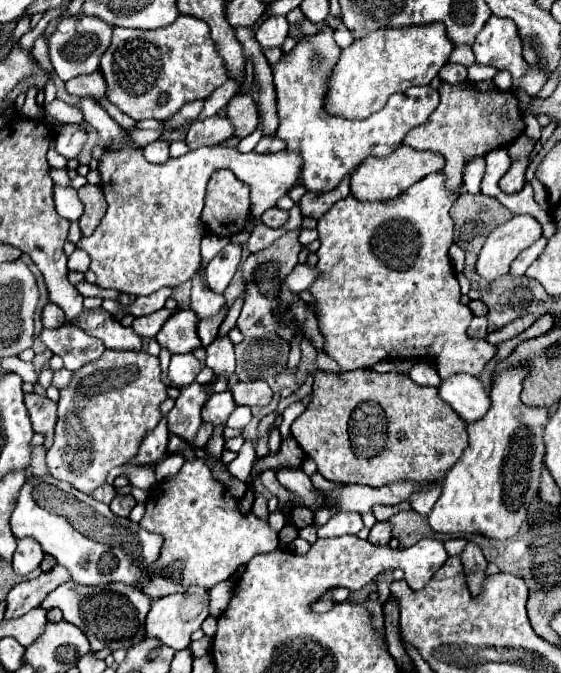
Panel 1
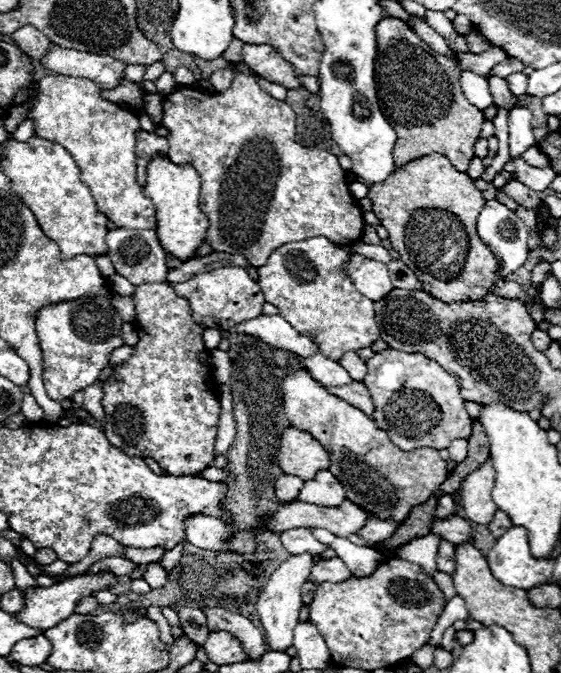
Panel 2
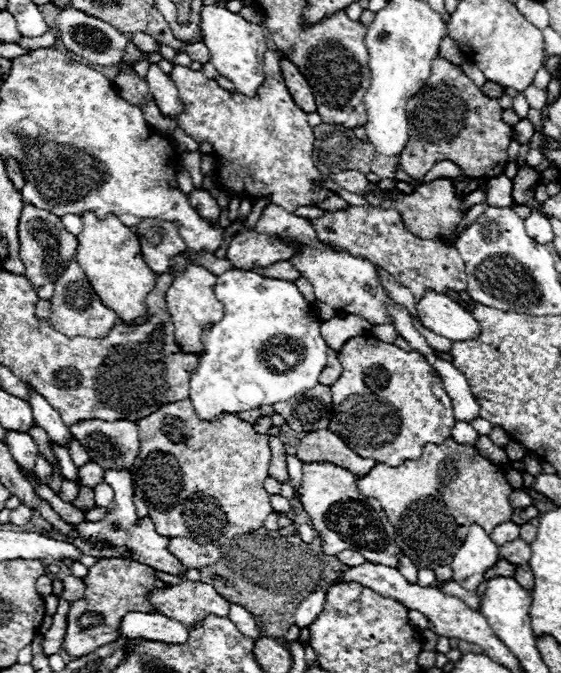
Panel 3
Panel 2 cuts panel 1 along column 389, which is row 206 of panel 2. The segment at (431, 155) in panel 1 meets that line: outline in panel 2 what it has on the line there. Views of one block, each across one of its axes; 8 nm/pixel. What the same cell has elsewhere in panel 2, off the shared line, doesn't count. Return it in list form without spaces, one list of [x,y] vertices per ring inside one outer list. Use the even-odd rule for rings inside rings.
[[[154,158],[148,164],[148,180],[146,180],[146,196],[154,202],[156,206],[156,234],[162,244],[162,248],[170,254],[176,256],[176,260],[188,262],[190,258],[196,256],[196,250],[204,244],[206,240],[206,230],[208,230],[208,220],[204,212],[200,210],[200,176],[196,176],[196,170],[192,166],[176,166],[168,158]]]

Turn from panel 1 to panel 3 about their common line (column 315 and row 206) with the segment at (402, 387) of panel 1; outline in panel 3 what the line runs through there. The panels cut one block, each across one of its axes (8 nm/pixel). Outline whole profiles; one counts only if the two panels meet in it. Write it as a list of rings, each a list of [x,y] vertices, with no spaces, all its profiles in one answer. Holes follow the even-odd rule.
[[[438,178],[438,180],[432,180],[428,184],[422,184],[414,194],[402,194],[402,198],[398,202],[392,202],[390,194],[386,194],[386,196],[366,194],[366,200],[368,200],[368,204],[372,204],[376,208],[378,206],[380,208],[400,208],[400,212],[404,216],[404,224],[408,230],[412,230],[424,238],[444,240],[444,244],[454,244],[454,230],[456,230],[458,222],[464,218],[464,212],[460,212],[464,198],[456,196],[452,182],[446,178]]]

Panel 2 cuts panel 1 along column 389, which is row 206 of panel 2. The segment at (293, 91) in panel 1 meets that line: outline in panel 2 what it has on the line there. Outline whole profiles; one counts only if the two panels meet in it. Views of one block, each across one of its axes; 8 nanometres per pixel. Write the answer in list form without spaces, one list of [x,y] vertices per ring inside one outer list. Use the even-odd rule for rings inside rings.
[[[44,76],[38,80],[38,96],[28,110],[28,118],[34,122],[34,136],[42,140],[52,140],[64,146],[76,160],[84,184],[92,190],[92,196],[98,208],[106,214],[110,222],[128,230],[154,230],[156,228],[156,210],[150,198],[146,198],[144,188],[136,180],[136,134],[140,132],[138,116],[120,108],[118,104],[104,100],[100,88],[92,80],[74,78],[74,76]]]

